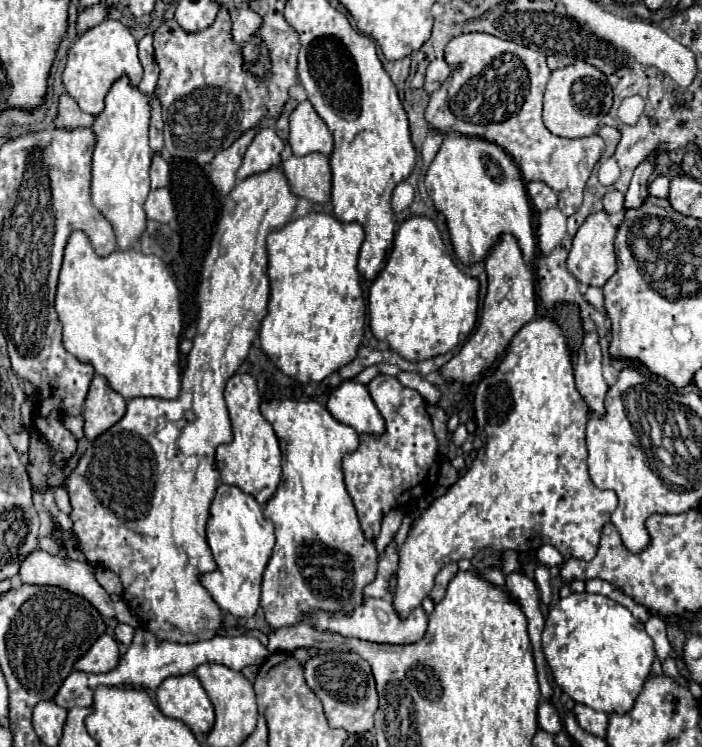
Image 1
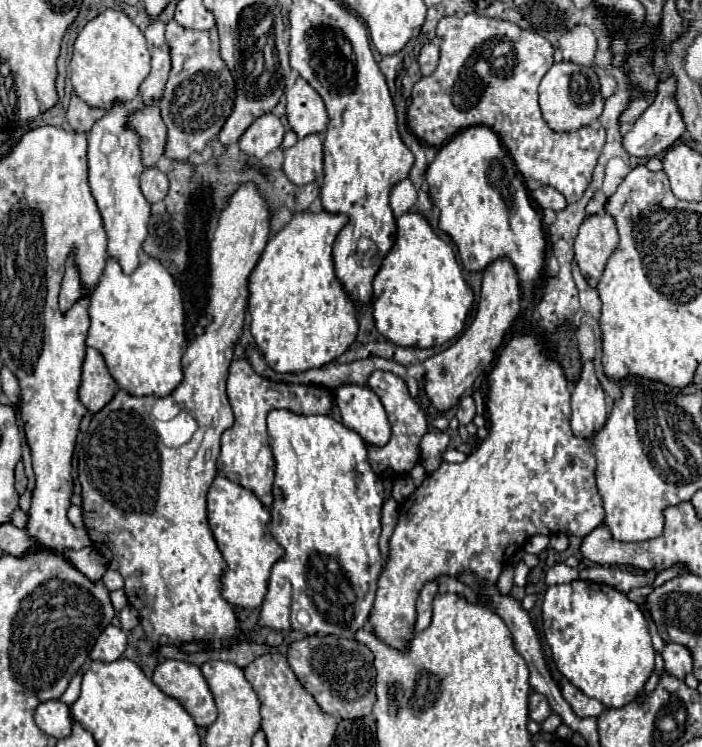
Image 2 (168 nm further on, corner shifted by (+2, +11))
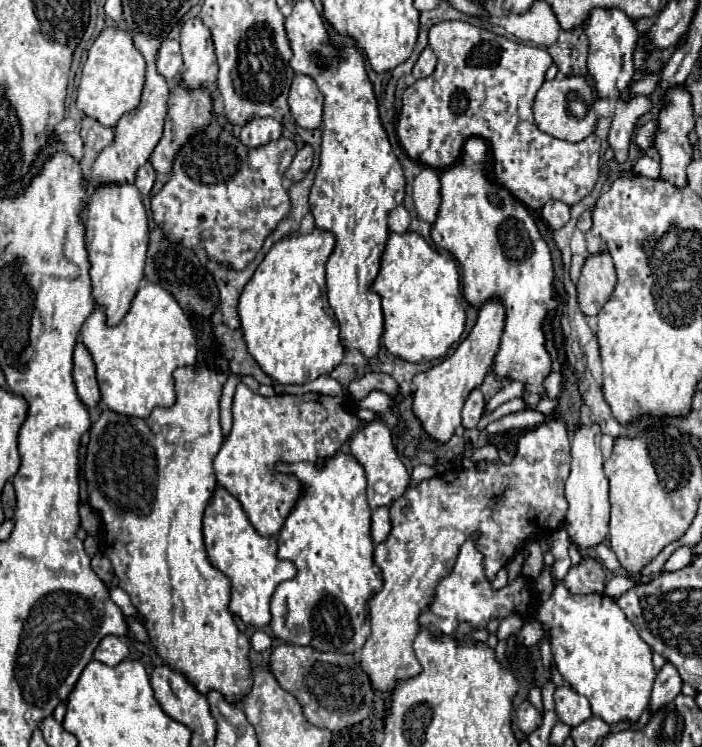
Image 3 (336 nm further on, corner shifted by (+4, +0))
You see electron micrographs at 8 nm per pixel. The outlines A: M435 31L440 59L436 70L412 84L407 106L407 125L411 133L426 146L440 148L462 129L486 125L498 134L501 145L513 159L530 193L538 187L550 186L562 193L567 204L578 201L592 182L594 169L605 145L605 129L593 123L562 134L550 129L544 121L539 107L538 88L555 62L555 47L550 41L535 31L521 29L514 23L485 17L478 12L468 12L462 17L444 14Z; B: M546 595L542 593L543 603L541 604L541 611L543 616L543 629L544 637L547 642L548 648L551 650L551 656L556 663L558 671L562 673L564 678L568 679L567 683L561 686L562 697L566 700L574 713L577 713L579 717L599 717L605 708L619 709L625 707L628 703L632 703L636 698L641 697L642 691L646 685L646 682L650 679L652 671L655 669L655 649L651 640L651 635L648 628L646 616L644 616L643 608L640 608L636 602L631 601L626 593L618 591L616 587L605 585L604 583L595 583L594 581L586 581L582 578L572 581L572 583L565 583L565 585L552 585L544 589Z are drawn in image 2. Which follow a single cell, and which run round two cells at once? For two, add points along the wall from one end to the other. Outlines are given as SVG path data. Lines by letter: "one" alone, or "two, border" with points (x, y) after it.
A: one
B: two, border (568, 682), (571, 682), (584, 693), (597, 699), (605, 707)

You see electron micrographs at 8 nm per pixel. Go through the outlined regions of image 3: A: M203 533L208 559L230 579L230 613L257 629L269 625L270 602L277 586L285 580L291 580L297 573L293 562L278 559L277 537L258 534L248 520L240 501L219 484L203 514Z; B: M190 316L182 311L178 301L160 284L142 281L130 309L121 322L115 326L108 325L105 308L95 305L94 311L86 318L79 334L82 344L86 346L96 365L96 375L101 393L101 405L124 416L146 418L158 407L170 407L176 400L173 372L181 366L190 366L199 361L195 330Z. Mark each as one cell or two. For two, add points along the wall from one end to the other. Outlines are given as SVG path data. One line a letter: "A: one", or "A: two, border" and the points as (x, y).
A: one
B: one

